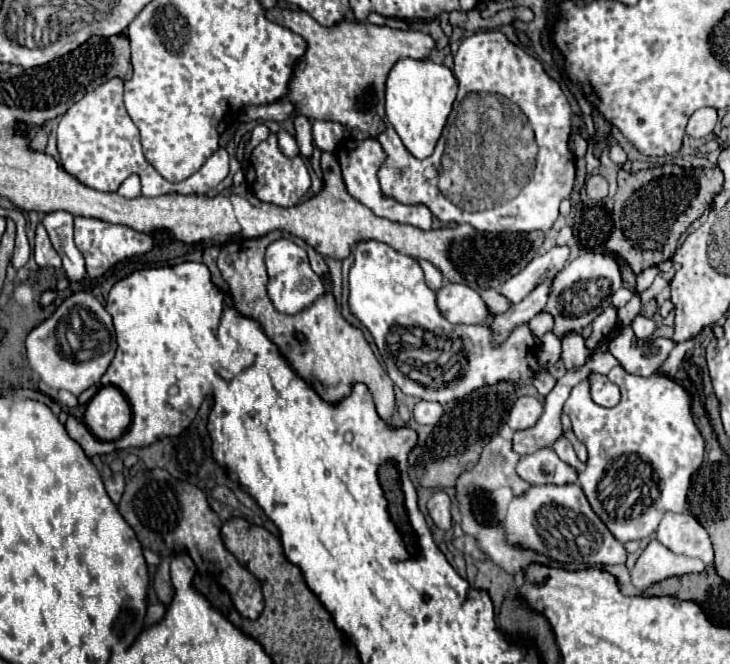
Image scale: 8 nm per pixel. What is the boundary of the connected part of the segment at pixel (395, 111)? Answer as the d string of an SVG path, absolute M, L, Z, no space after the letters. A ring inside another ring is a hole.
M399 60L387 78L385 90L385 110L387 120L399 134L403 146L417 160L425 160L433 154L437 140L447 124L453 102L457 96L457 80L451 70L437 62L421 62L421 60Z

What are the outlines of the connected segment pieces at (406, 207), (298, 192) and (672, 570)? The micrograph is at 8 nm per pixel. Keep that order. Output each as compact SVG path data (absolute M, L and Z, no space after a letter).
M365 138L361 142L357 142L355 148L343 148L343 152L347 154L347 162L341 162L341 172L343 172L343 182L345 182L345 188L347 192L357 198L361 204L365 204L373 214L381 216L381 218L387 218L387 220L393 220L393 222L399 222L399 224L411 224L411 226L417 226L421 230L429 230L431 228L431 210L425 206L425 204L403 204L391 196L385 196L381 192L381 186L379 186L379 168L385 164L387 160L387 154L381 146L381 142L377 138Z
M269 134L267 140L263 140L251 153L254 159L257 159L256 177L254 179L252 190L255 196L263 202L271 202L277 206L293 206L297 204L303 194L309 190L311 180L309 180L309 172L305 162L297 156L297 158L287 158L279 152L277 148L277 138L275 134Z
M651 540L639 556L631 572L631 580L639 592L645 592L647 588L665 578L685 576L691 572L703 572L703 566L699 566L697 558L677 556L671 550L667 550L659 540Z

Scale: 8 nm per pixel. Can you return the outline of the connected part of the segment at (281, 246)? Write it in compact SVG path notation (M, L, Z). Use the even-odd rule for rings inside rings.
M279 238L273 244L269 244L269 248L265 252L265 266L269 272L267 292L269 292L269 298L273 300L273 306L279 312L297 314L303 308L307 308L321 294L321 278L309 266L307 252L292 240ZM309 282L311 282L311 286L309 286Z

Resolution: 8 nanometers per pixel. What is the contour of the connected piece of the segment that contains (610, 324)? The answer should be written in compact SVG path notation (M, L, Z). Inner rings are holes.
M613 306L605 308L595 320L593 320L593 330L591 334L585 338L585 346L587 348L595 348L599 342L609 340L611 332L617 328L617 310Z

